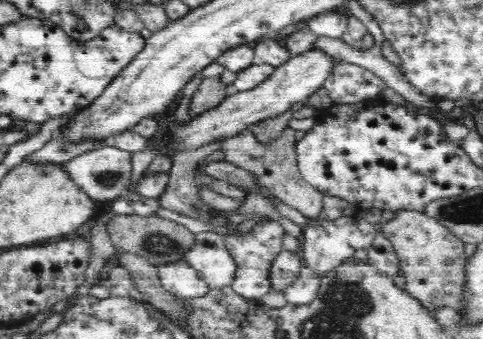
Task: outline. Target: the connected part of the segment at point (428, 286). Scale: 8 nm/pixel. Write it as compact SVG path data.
M402 210L395 215L382 225L381 232L392 242L400 260L399 272L406 279L405 290L430 311L440 306L458 308L466 266L465 243L438 220L426 217L423 211Z

